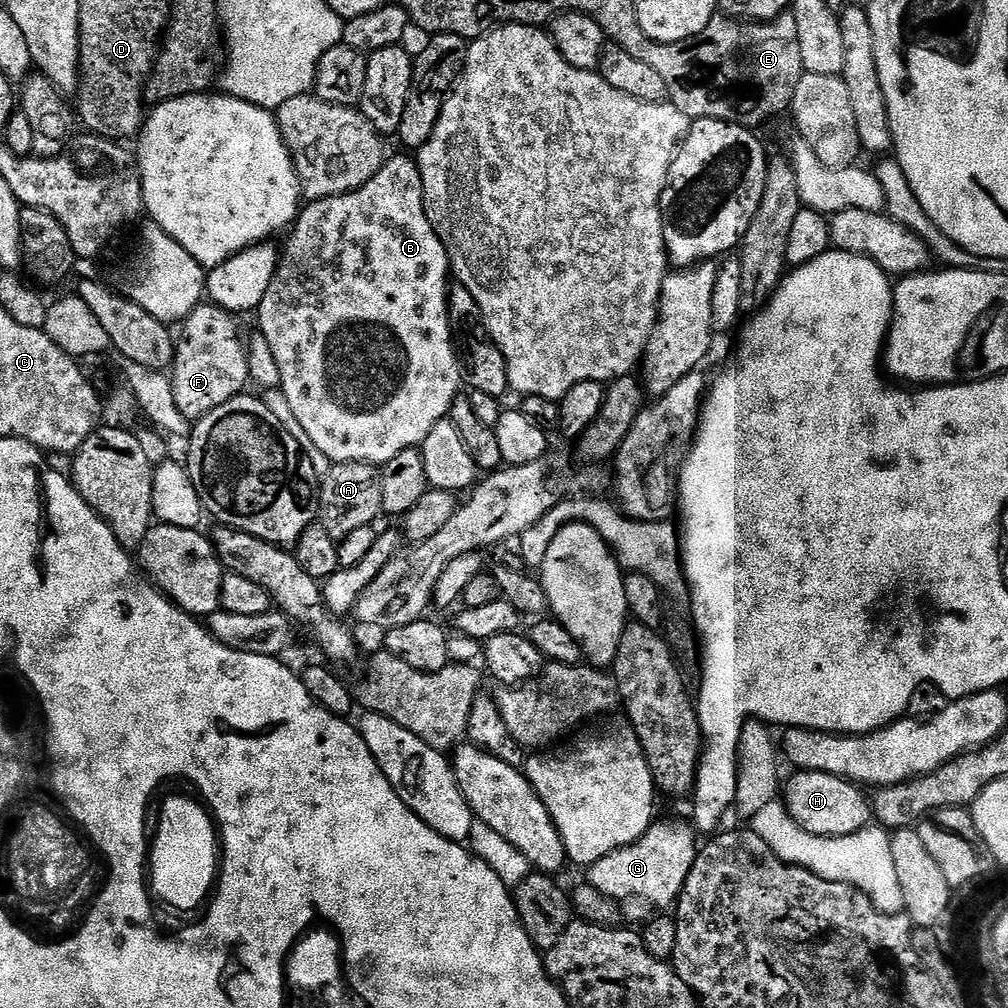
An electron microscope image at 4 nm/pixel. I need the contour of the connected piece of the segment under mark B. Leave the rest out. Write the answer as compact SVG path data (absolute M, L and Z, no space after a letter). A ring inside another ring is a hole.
M396 156L393 160L392 157L385 159L384 165L378 170L378 174L374 174L374 178L370 178L370 182L366 182L366 186L362 186L358 190L347 192L341 196L331 196L330 198L322 198L321 200L313 200L305 203L303 207L301 207L294 223L291 225L290 233L291 232L292 237L289 238L288 245L282 248L282 251L279 253L276 273L270 282L270 290L266 290L266 298L262 298L258 309L261 332L259 335L262 337L262 340L270 346L270 351L278 364L278 371L281 374L281 382L278 388L284 393L286 400L289 402L290 410L294 412L294 417L298 420L301 430L308 435L307 443L316 447L317 450L328 459L328 462L335 462L337 464L371 464L373 466L383 466L387 464L395 455L398 455L400 451L404 451L407 448L419 449L426 438L426 434L430 434L430 430L434 430L436 423L445 419L445 417L451 413L452 404L456 401L456 397L462 388L462 364L458 359L456 345L452 343L452 331L448 325L448 293L450 291L448 255L424 209L424 191L422 190L419 163L417 163L415 159L407 160L404 156Z

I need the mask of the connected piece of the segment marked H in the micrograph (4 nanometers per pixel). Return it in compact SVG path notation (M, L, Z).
M796 770L791 774L793 776L785 784L783 781L782 799L790 818L794 818L794 822L798 822L806 834L842 838L846 834L858 834L858 830L873 823L872 806L861 785L834 774L822 774L818 770Z

